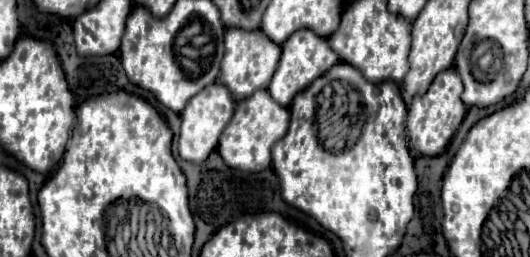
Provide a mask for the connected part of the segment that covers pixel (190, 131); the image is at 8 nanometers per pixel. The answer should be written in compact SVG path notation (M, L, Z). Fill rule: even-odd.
M220 82L206 86L200 94L196 94L182 112L182 128L180 128L180 142L178 142L180 158L192 164L204 162L204 158L208 158L208 154L216 148L224 126L232 118L232 112L234 112L234 100L228 88L222 86Z

